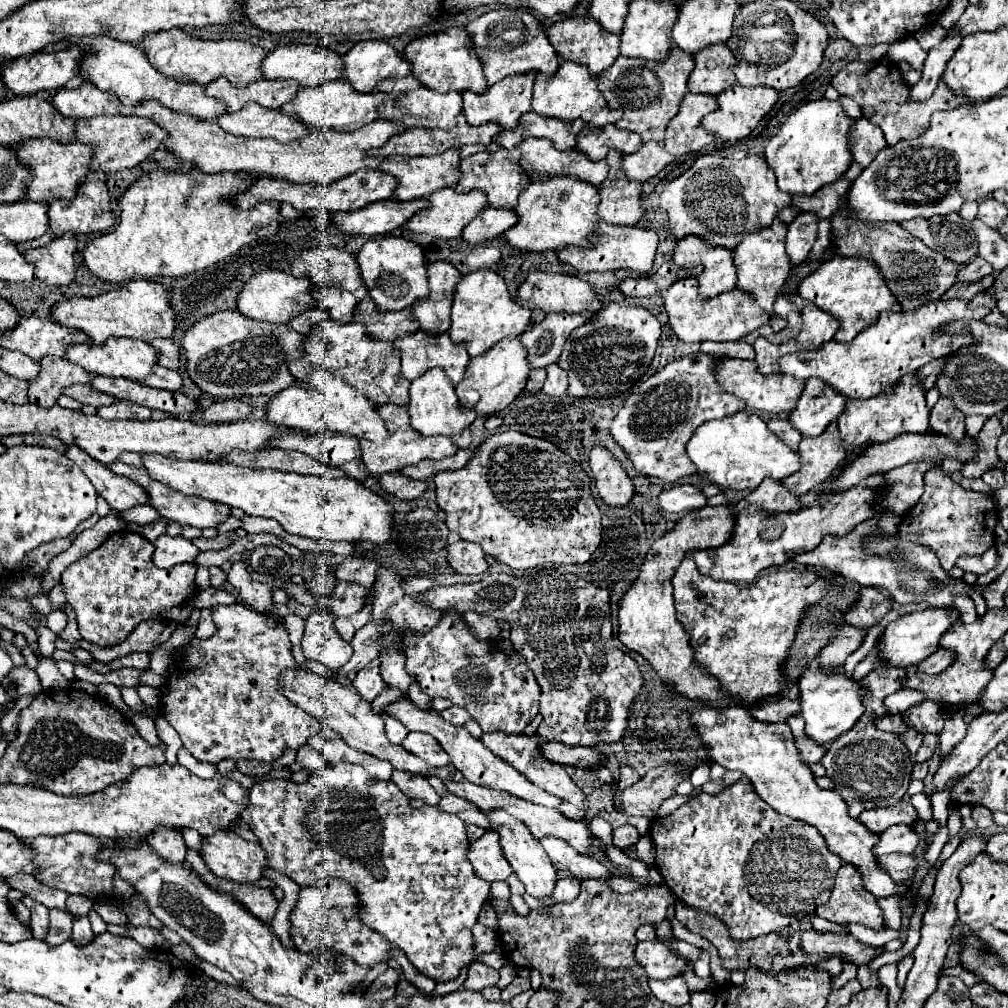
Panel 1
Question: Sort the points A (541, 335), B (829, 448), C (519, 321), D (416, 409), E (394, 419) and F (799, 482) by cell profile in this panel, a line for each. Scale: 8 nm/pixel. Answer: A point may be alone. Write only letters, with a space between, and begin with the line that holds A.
A
B F
C
D
E

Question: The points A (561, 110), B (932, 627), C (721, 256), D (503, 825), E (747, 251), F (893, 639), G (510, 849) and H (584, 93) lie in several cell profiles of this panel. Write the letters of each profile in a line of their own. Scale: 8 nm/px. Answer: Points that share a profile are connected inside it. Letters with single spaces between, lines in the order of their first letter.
A H
B F
C
D G
E

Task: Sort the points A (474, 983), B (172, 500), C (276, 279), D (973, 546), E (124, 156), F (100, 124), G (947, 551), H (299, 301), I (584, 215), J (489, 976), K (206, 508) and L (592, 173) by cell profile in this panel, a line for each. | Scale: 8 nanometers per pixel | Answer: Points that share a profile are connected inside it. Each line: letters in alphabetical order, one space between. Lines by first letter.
A J
B K
C H
D G
E F
I
L

